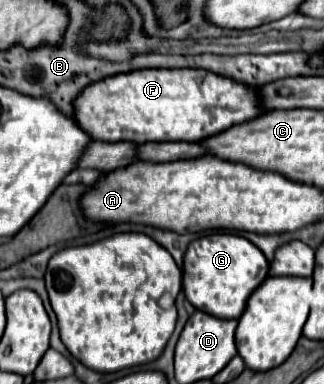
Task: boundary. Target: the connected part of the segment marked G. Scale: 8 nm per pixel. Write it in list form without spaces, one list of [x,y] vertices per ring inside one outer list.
[[[210,234],[190,242],[184,254],[184,294],[188,302],[216,318],[240,318],[248,296],[268,278],[268,260],[252,242],[236,234]]]

